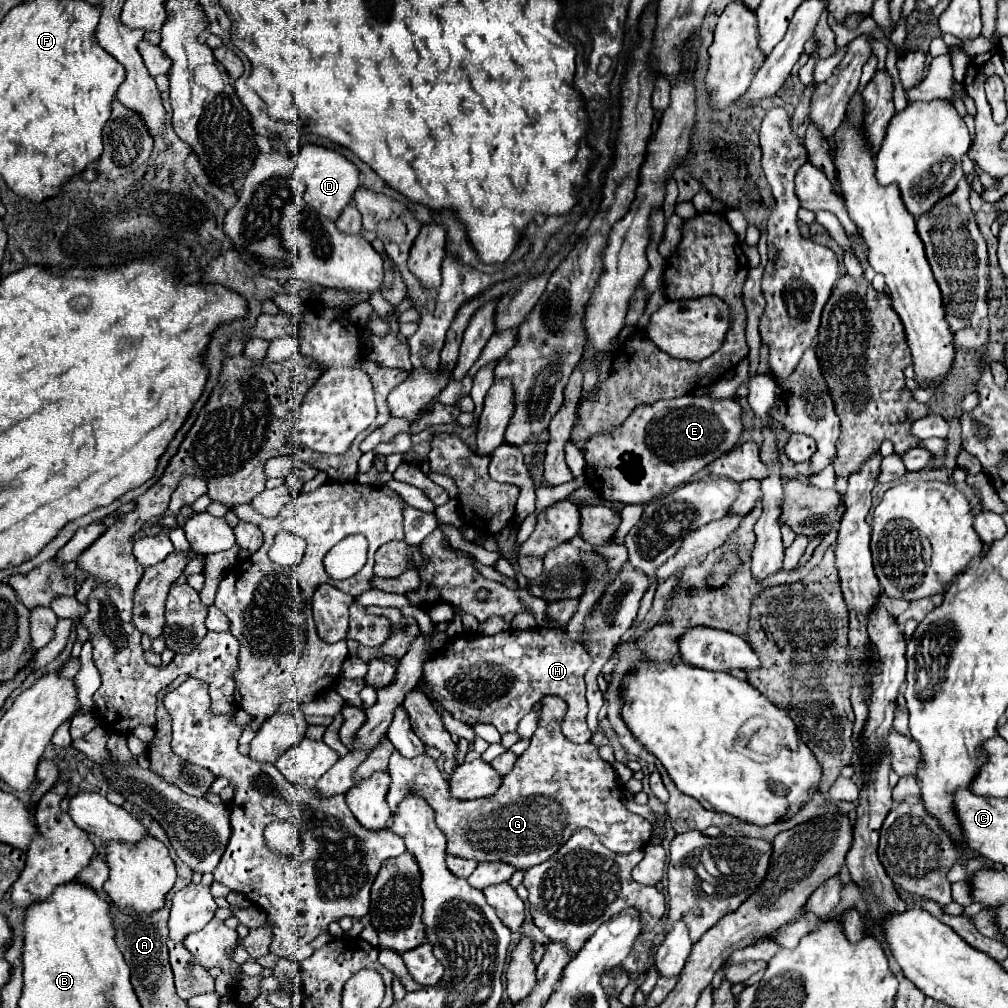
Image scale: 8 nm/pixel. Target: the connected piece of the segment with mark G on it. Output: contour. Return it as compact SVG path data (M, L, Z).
M544 696L540 704L542 704L540 720L534 736L530 738L530 746L526 748L522 756L518 756L516 760L518 766L512 768L502 778L498 792L486 798L468 800L468 802L454 800L448 794L448 780L440 776L434 758L430 758L428 754L416 756L416 758L404 758L400 752L394 752L390 756L390 766L388 766L392 784L386 794L386 802L392 814L396 814L396 808L400 806L400 800L404 800L404 796L410 796L410 794L422 796L428 802L428 806L436 812L436 824L448 840L448 854L466 858L466 860L476 860L476 862L506 862L506 864L512 864L516 870L528 870L548 860L562 844L566 844L566 840L578 828L590 828L598 836L598 840L616 854L630 854L634 850L642 850L650 842L652 824L646 818L632 814L626 808L624 786L620 784L616 770L598 756L596 744L592 742L574 744L562 734L560 724L568 708L564 700L560 700L558 696Z

